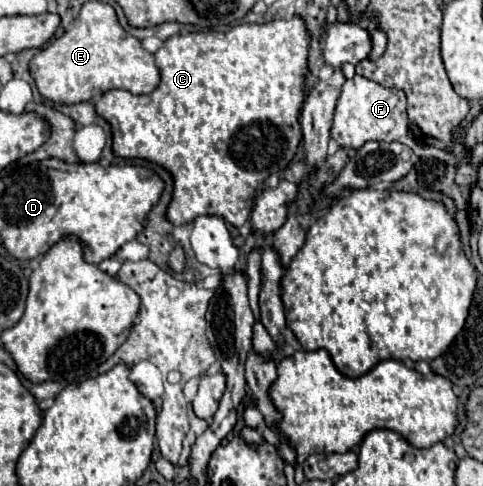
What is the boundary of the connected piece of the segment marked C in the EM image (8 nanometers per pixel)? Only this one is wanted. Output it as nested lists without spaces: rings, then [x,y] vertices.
[[[300,18],[292,20],[272,20],[266,24],[240,24],[234,26],[230,32],[192,32],[186,36],[170,36],[164,40],[164,44],[154,52],[156,66],[160,70],[160,84],[144,96],[134,96],[124,90],[108,90],[100,96],[96,102],[96,114],[102,116],[110,128],[112,128],[112,150],[116,156],[124,159],[142,159],[150,160],[162,168],[166,168],[172,174],[174,180],[174,190],[172,190],[172,200],[166,210],[166,218],[172,224],[186,224],[192,222],[194,218],[202,214],[218,214],[220,218],[226,218],[232,226],[242,226],[246,224],[250,217],[250,208],[252,208],[252,198],[256,196],[260,184],[266,180],[270,174],[270,162],[272,160],[290,160],[292,152],[296,152],[300,140],[302,140],[302,130],[298,122],[298,110],[302,108],[302,82],[304,74],[308,72],[308,32],[306,26]]]

